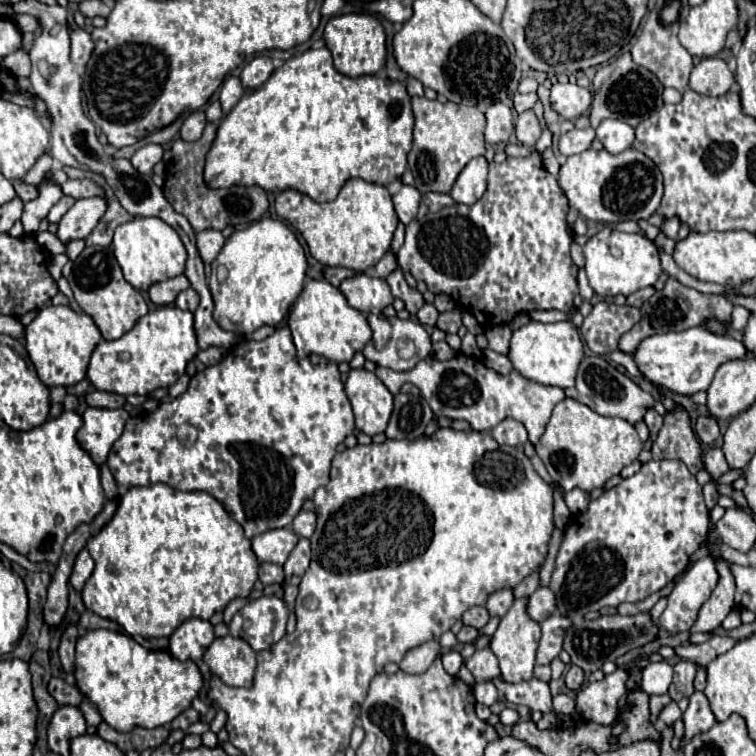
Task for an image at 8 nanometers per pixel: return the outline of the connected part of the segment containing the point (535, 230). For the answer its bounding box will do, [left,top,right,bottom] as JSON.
[397,154,579,328]

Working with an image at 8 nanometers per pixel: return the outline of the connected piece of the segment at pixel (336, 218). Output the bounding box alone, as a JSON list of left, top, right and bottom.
[275,178,399,272]

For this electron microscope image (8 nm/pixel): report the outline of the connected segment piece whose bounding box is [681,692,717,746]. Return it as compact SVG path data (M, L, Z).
M693 692L689 698L689 706L683 714L683 724L685 724L685 738L681 742L681 746L685 742L689 742L695 734L701 734L705 730L709 730L715 724L715 716L709 708L707 696L703 692Z

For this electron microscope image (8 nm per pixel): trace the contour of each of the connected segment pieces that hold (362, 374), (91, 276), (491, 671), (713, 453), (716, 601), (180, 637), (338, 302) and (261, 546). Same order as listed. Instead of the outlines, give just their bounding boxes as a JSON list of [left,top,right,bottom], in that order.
[[345,370,393,436],[67,246,149,340],[465,648,499,682],[703,448,729,478],[691,560,735,632],[169,618,213,660],[287,280,371,364],[253,528,299,566]]

